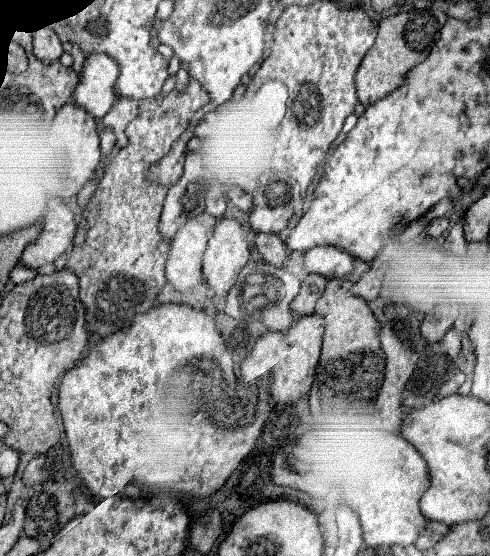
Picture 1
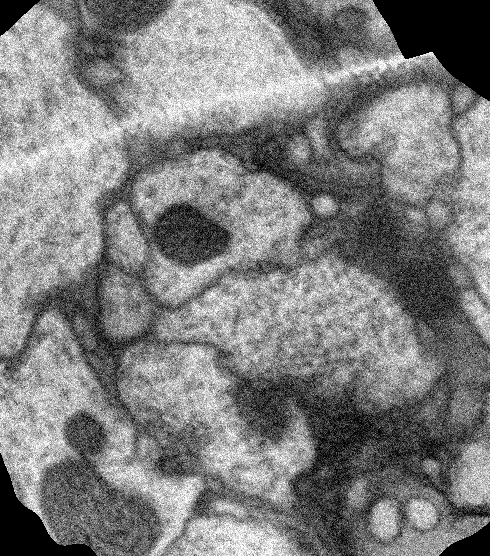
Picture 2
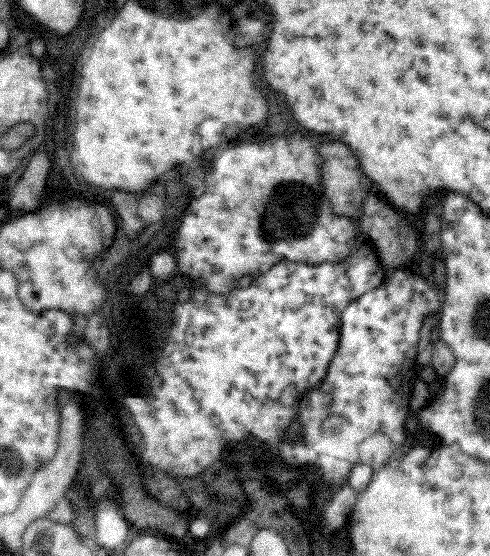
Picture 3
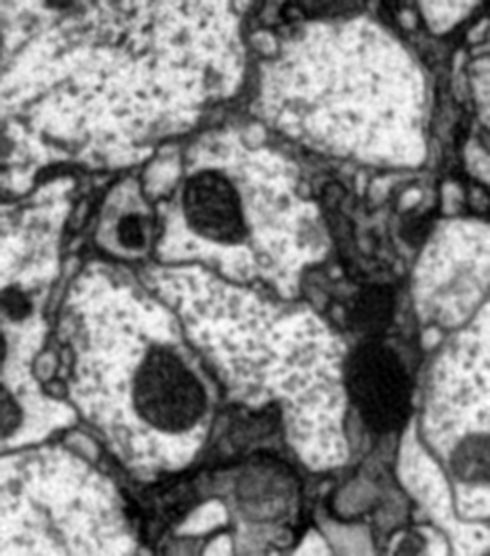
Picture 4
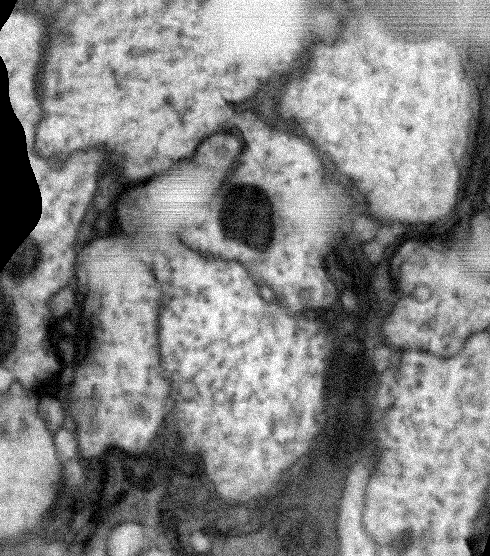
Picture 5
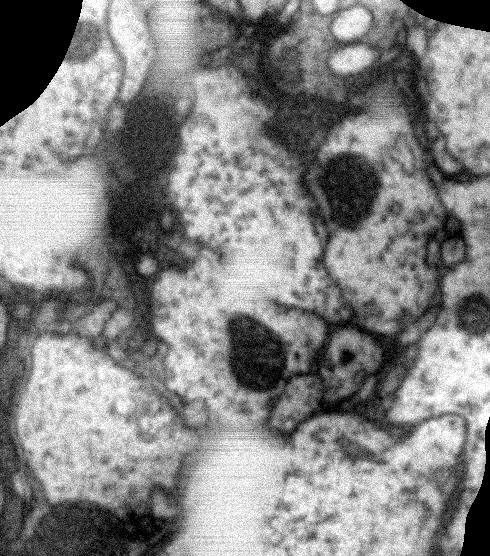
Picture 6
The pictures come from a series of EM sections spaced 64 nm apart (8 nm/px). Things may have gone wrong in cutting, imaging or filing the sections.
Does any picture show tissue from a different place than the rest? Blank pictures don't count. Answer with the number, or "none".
1

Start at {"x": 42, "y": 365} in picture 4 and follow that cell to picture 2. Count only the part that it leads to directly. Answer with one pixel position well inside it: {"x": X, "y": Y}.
{"x": 148, "y": 448}

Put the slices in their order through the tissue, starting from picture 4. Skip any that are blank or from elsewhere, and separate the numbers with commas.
4, 6, 2, 3, 5

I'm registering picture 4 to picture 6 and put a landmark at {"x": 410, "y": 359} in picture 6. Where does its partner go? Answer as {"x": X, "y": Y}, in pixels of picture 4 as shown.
{"x": 64, "y": 245}

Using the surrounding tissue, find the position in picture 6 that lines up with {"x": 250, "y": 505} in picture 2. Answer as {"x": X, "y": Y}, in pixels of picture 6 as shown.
{"x": 428, "y": 138}

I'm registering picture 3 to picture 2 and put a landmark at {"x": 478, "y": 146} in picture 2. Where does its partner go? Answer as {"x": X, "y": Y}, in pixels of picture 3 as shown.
{"x": 2, "y": 308}

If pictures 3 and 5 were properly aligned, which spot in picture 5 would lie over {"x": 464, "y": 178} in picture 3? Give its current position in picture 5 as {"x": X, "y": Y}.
{"x": 93, "y": 128}

